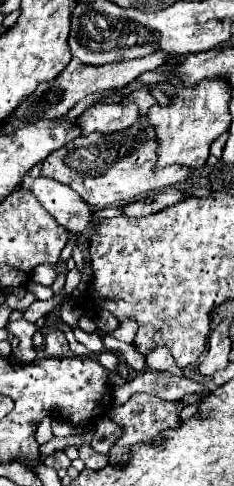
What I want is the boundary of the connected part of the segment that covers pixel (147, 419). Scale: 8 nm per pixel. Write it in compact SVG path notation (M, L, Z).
M134 394L126 404L122 406L114 406L110 412L110 420L122 426L122 436L116 440L116 444L110 448L110 462L112 464L126 464L130 460L130 446L140 444L140 442L158 442L160 440L160 432L168 426L178 426L180 418L178 412L182 410L182 404L176 402L166 402L160 400L156 396L150 394Z

